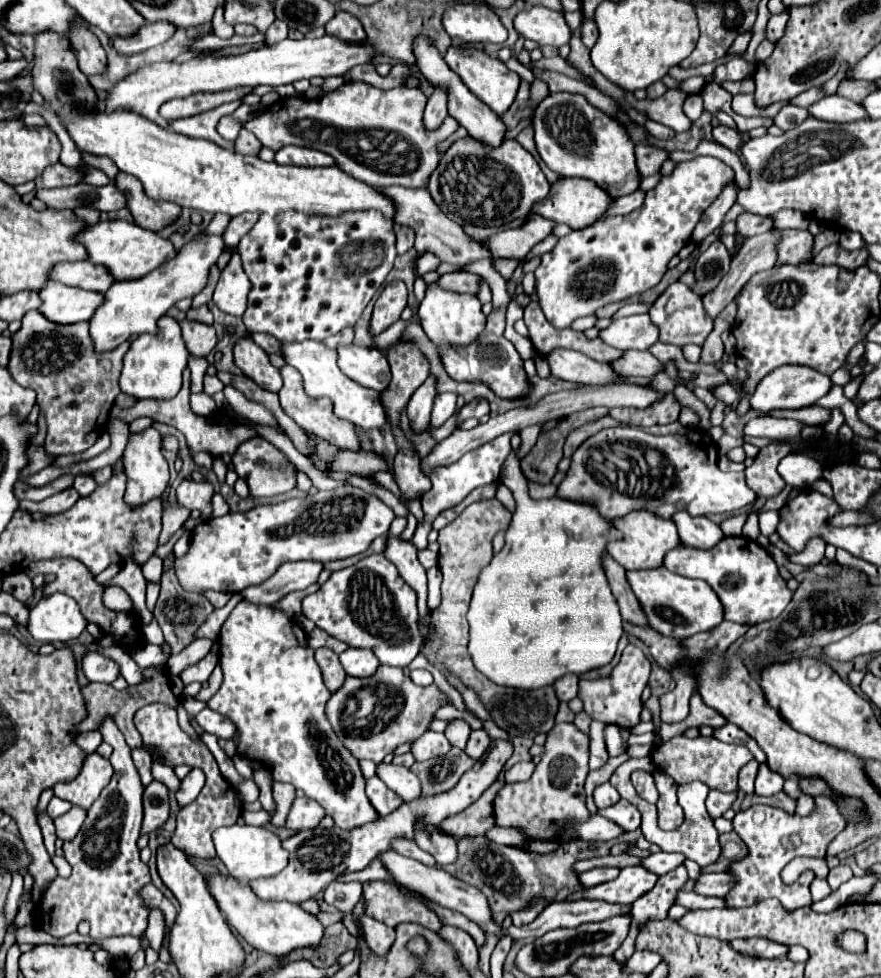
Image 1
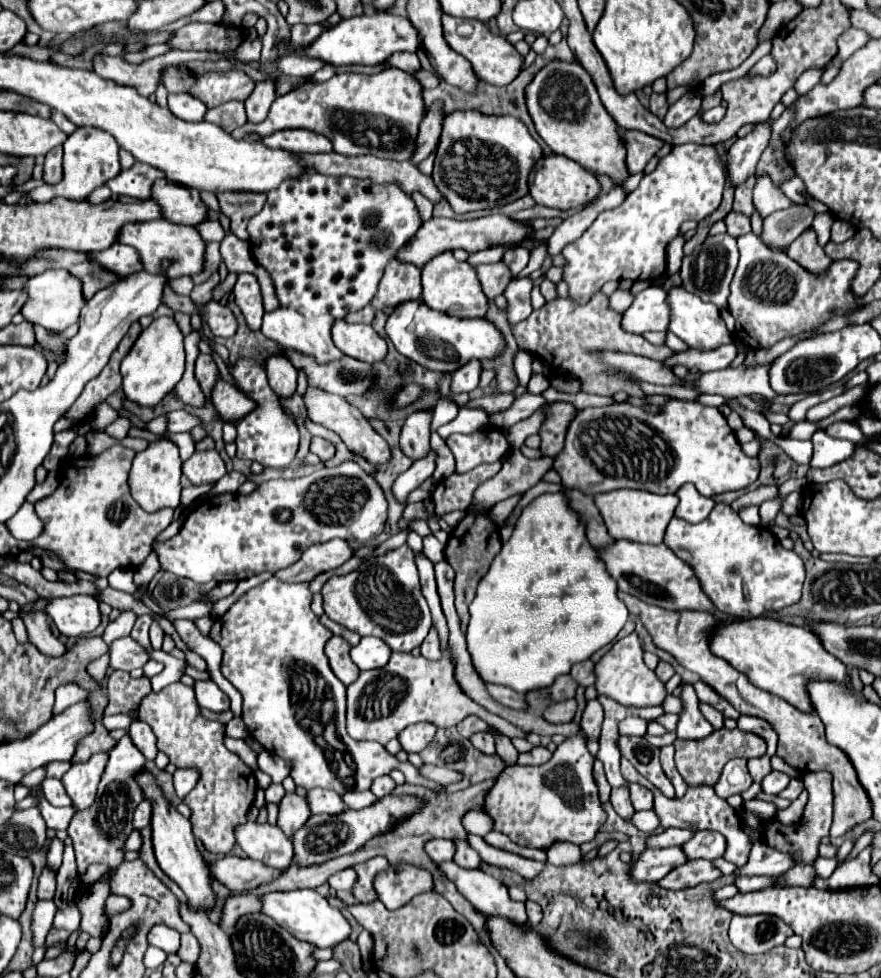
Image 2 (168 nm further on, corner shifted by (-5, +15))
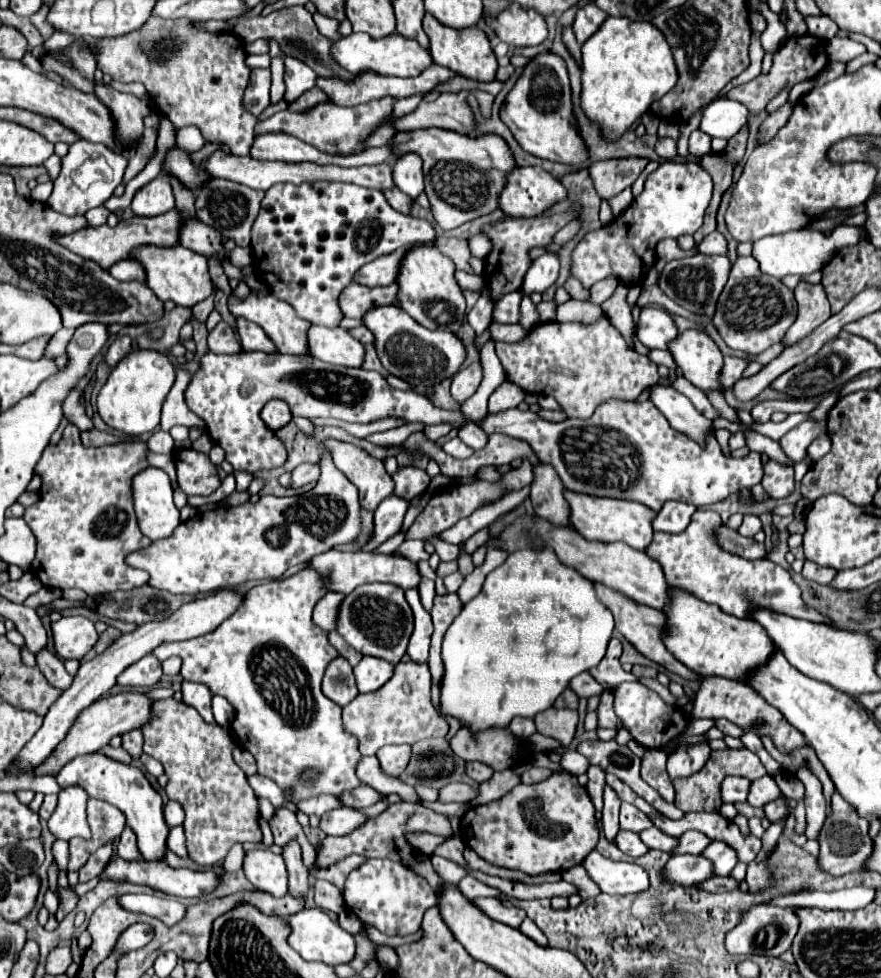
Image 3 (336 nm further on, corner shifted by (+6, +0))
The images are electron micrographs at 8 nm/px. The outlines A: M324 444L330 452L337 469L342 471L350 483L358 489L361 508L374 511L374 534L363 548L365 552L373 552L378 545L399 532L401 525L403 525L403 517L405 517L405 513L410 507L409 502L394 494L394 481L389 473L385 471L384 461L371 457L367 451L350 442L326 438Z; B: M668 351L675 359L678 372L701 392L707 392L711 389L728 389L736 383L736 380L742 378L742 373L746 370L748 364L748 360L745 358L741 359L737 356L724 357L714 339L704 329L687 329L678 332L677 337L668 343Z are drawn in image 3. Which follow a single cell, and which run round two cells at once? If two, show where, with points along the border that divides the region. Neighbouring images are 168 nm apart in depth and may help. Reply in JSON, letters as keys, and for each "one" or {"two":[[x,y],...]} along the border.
{"A":{"two":[[393,494],[386,497],[374,509],[374,512]]},"B":{"two":[[724,357],[717,376],[717,381],[724,389]]}}

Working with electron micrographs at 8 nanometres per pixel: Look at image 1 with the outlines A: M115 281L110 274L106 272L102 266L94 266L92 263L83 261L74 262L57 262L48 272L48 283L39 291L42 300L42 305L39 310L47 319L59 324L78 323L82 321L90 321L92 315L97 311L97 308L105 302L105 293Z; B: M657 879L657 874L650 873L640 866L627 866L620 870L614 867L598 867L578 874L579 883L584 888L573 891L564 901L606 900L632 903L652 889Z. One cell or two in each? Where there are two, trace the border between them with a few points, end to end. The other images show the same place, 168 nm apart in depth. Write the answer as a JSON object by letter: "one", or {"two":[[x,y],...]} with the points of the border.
{"A":{"two":[[48,282],[63,282],[104,293]]},"B":{"two":[[620,870],[615,878],[584,888]]}}

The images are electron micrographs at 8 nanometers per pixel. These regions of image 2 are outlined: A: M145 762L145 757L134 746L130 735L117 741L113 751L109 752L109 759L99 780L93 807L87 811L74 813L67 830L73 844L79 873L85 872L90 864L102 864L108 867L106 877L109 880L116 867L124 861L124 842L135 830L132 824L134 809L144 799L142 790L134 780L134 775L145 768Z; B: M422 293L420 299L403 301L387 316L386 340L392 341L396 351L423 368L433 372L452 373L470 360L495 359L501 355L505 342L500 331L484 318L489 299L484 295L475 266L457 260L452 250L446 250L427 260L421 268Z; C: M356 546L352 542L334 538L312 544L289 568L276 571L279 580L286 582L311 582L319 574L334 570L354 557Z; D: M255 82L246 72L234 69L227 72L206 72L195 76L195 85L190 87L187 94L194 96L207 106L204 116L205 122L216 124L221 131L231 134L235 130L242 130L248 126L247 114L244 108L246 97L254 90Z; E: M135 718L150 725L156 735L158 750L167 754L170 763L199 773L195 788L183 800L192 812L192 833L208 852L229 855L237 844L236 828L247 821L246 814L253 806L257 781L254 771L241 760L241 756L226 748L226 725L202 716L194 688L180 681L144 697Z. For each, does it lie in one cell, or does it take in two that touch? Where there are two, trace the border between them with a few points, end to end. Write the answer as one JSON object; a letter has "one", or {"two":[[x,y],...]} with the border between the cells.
{"A":"one","B":{"two":[[422,299],[428,306],[443,311],[448,315],[462,318],[483,317]]},"C":"one","D":{"two":[[243,103],[239,100],[228,100],[207,109]]},"E":"one"}

